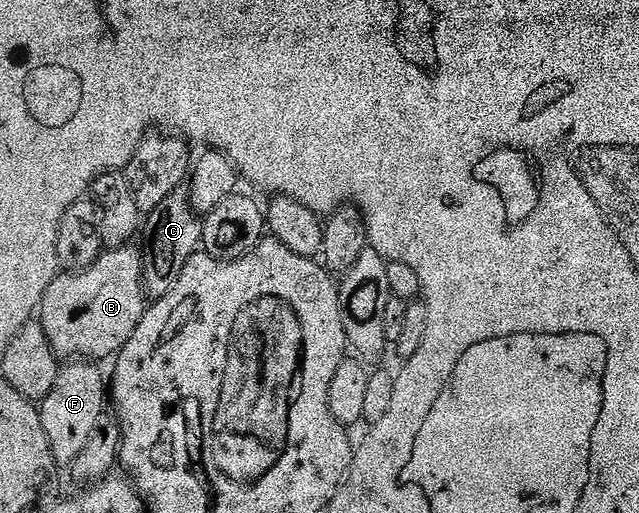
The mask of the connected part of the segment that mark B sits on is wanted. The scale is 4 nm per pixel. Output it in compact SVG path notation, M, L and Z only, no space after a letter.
M132 244L123 245L102 253L91 267L58 272L51 287L47 287L39 324L58 358L101 363L104 357L116 358L127 339L135 335L135 327L139 327L147 308L147 290L143 253L133 248Z

